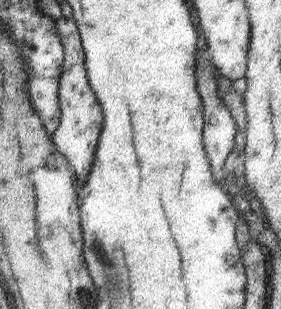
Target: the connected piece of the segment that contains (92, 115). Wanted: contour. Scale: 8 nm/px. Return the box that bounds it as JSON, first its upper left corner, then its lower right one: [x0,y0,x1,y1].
[50,16,104,186]

